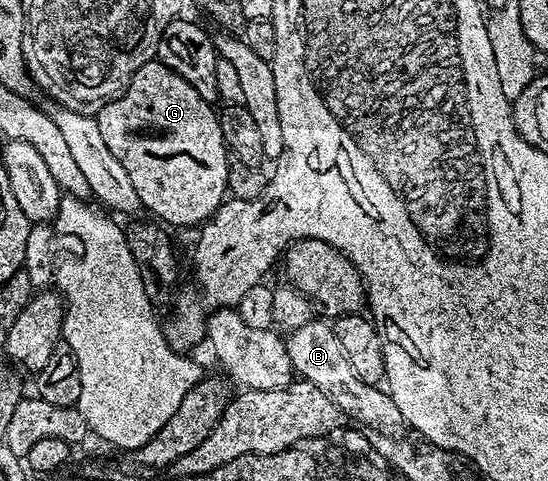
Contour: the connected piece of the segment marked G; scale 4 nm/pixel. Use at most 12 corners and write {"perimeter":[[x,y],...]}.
{"perimeter":[[154,59],[96,110],[166,226],[226,200],[213,108]]}

